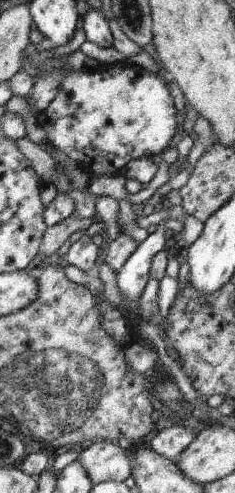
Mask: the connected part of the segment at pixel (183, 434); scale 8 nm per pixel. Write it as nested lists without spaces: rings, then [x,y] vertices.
[[[175,424],[164,428],[161,431],[155,431],[151,443],[148,445],[156,453],[175,461],[175,459],[186,449],[196,437],[193,430],[184,428]]]

